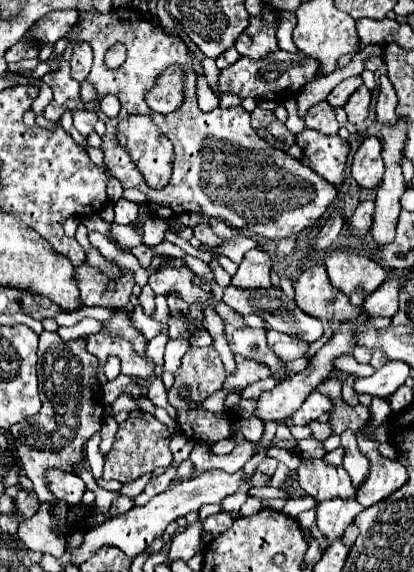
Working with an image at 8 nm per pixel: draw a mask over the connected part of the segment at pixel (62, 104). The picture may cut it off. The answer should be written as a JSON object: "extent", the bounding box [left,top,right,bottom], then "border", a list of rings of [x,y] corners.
{"extent":[43,49,101,123],"border":[[[65,49],[65,53],[63,53],[63,57],[61,57],[61,67],[59,67],[59,71],[45,75],[43,81],[53,89],[53,101],[51,101],[51,103],[45,107],[45,111],[43,111],[45,119],[57,123],[67,109],[69,109],[69,111],[75,111],[75,109],[87,107],[87,109],[97,111],[97,113],[101,111],[99,101],[89,103],[89,105],[85,105],[85,103],[81,101],[81,95],[79,95],[81,83],[77,83],[77,81],[69,75],[67,49]]]}

